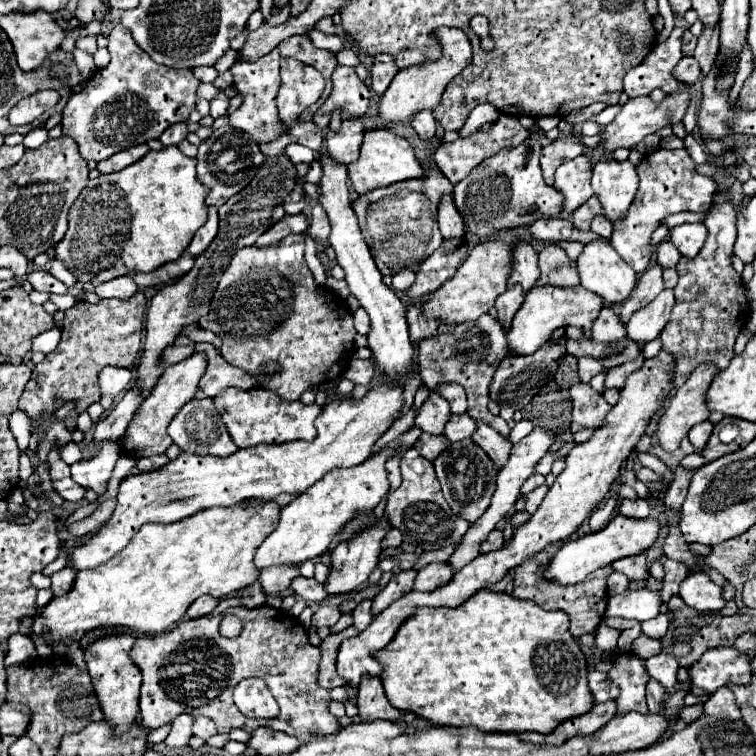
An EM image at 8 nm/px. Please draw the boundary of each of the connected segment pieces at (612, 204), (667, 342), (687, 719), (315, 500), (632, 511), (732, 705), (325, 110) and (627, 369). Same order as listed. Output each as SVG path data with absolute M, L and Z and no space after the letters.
M601 158L593 168L591 182L603 204L605 216L611 222L621 220L637 192L639 178L635 166L629 160L617 162L615 158Z
M717 192L717 200L713 202L711 210L707 212L705 226L709 230L707 242L697 254L697 258L681 258L677 264L679 284L675 286L675 306L671 320L667 322L665 330L661 332L663 350L671 352L677 360L675 368L675 386L683 386L689 374L703 362L715 362L721 366L729 366L733 354L733 346L737 334L749 320L751 308L745 296L745 284L741 274L735 272L731 264L733 244L737 238L735 228L735 206L725 200L725 194Z
M703 704L685 706L685 708L681 710L681 720L683 720L685 724L691 724L691 722L693 722L693 720L697 720L701 714L703 714Z
M413 426L393 442L389 442L385 448L381 448L377 454L373 454L367 462L353 466L353 468L337 468L325 474L319 482L309 486L309 490L301 492L295 500L291 500L281 510L279 526L273 534L265 538L265 542L259 546L255 554L255 566L257 568L269 568L275 564L301 564L305 560L311 560L315 556L321 556L335 534L353 520L359 514L371 512L381 498L389 492L389 480L385 472L385 462L393 454L405 454L409 448L413 448L413 442L421 436L421 428Z
M639 498L639 500L623 500L621 506L619 506L619 512L621 512L623 516L641 520L641 518L647 518L647 516L649 516L651 508L649 508L649 502L647 502L647 500Z
M725 686L725 688L719 688L715 694L709 696L709 700L705 702L705 714L707 716L717 716L717 718L731 718L731 720L737 720L741 718L741 712L739 712L739 706L733 698L733 692Z
M337 66L333 72L333 92L313 116L315 126L319 130L325 130L329 126L335 108L341 108L345 116L355 116L355 118L363 116L369 104L369 96L371 96L369 88L357 78L353 68Z
M637 358L637 360L633 360L633 362L627 362L625 366L617 366L617 368L609 370L609 372L607 372L607 380L605 380L605 388L623 388L625 378L627 378L631 372L635 372L637 368L641 368L641 364L643 364L643 358Z

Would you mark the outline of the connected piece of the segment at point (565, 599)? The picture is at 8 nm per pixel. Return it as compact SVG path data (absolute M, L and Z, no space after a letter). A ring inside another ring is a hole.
M553 544L549 548L545 548L541 554L533 556L531 560L523 562L519 568L515 568L513 574L513 596L517 596L519 600L533 600L535 604L539 604L543 610L563 610L565 614L569 614L571 618L571 634L575 638L587 634L587 632L595 632L595 628L601 624L603 616L605 616L605 602L607 602L607 578L613 572L611 566L605 566L593 574L589 574L583 582L571 584L571 586L557 586L555 582L549 582L543 578L543 570L547 566L547 562L553 558L553 554L561 548L561 544ZM537 562L541 564L537 568Z

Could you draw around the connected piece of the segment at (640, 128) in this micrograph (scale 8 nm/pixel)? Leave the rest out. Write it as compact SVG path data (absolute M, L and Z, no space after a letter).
M689 88L685 90L679 90L679 92L673 92L669 96L665 96L663 102L653 102L649 96L639 96L639 98L631 98L623 108L621 112L617 114L617 118L605 126L605 142L601 144L605 154L617 150L617 148L633 148L635 144L639 144L645 136L653 134L653 132L659 132L661 128L665 126L675 126L677 122L683 120L687 108L689 108L689 102L691 102L691 94L689 94Z

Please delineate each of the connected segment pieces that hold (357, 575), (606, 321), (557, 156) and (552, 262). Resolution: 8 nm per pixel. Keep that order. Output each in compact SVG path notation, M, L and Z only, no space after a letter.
M383 516L381 522L375 522L371 528L363 530L361 534L357 534L353 540L339 544L331 558L333 558L333 570L329 572L329 578L325 582L325 590L329 596L337 596L337 594L351 594L359 588L363 588L367 584L369 574L373 572L373 568L379 564L379 556L381 556L381 540L385 538L385 534L391 530L389 520Z
M603 308L597 316L597 320L593 322L591 328L591 340L593 342L611 342L617 338L625 336L625 326L621 324L619 316L611 310L611 308Z
M561 122L559 124L559 136L557 136L557 140L553 140L551 144L547 144L543 148L543 152L541 152L543 180L547 184L553 184L555 170L563 162L567 162L567 160L571 160L571 158L575 158L575 156L579 156L583 152L585 152L585 146L583 146L579 134L573 128L569 128L565 122Z
M547 244L539 254L541 278L537 286L553 284L553 286L577 286L577 262L571 260L559 244Z

